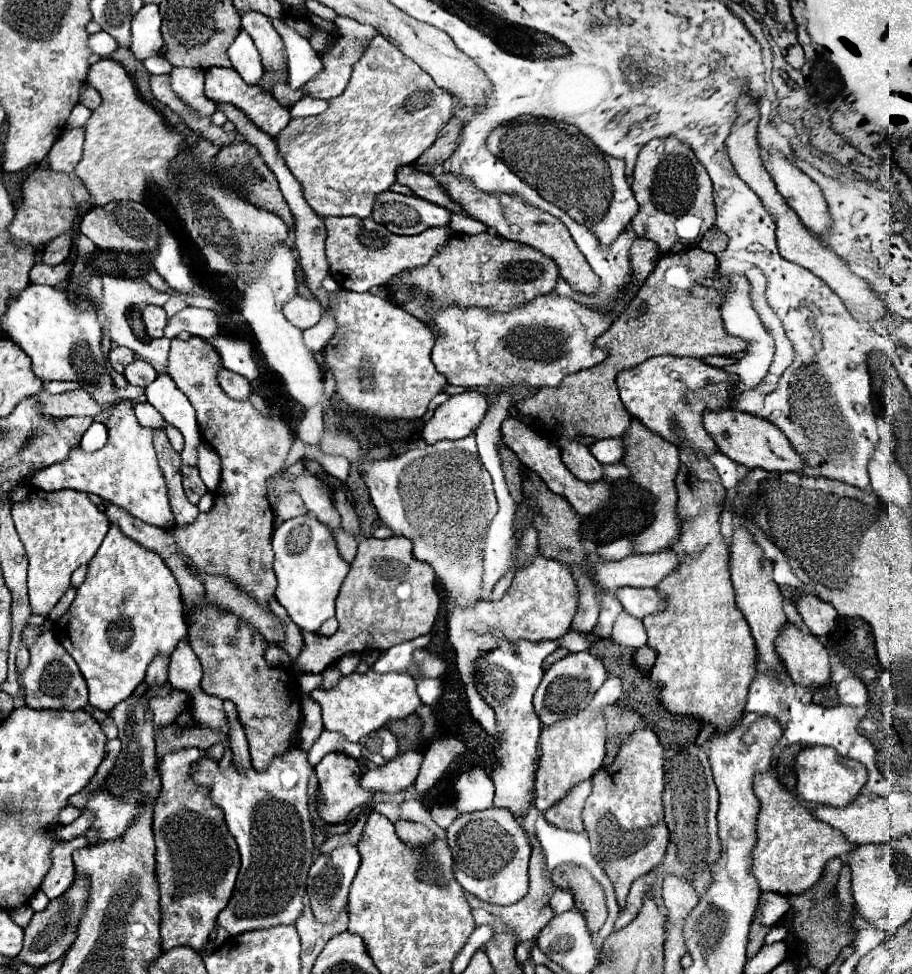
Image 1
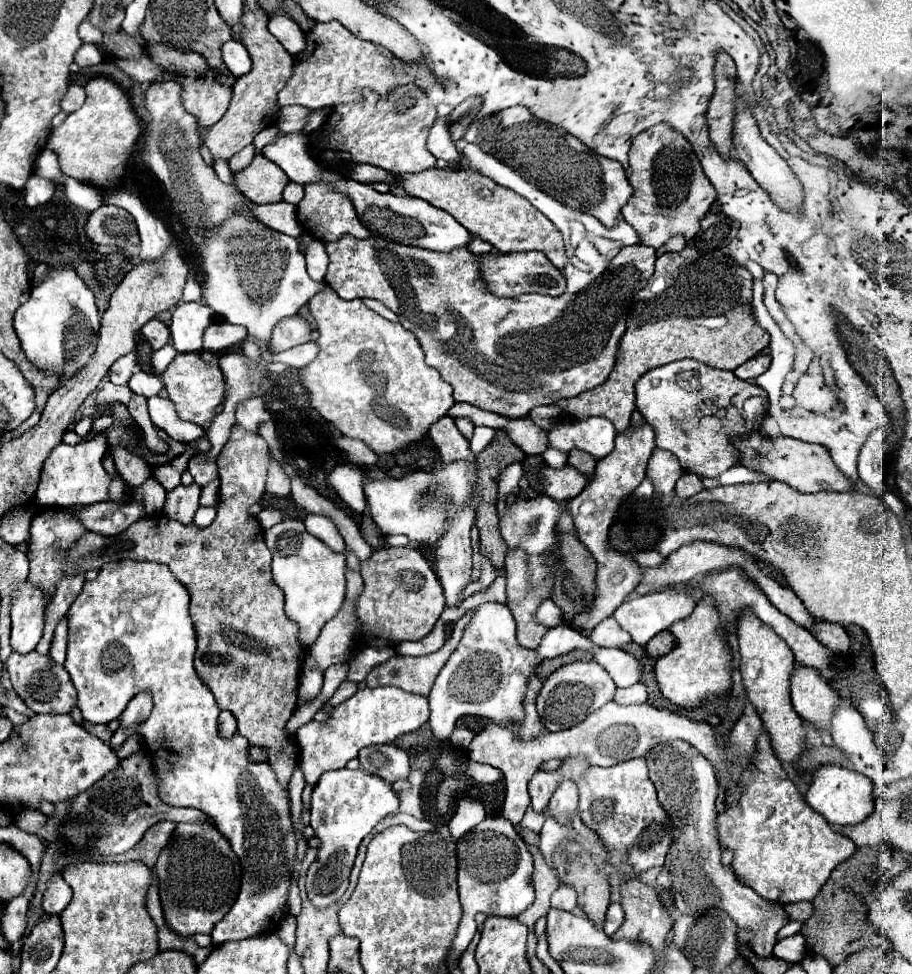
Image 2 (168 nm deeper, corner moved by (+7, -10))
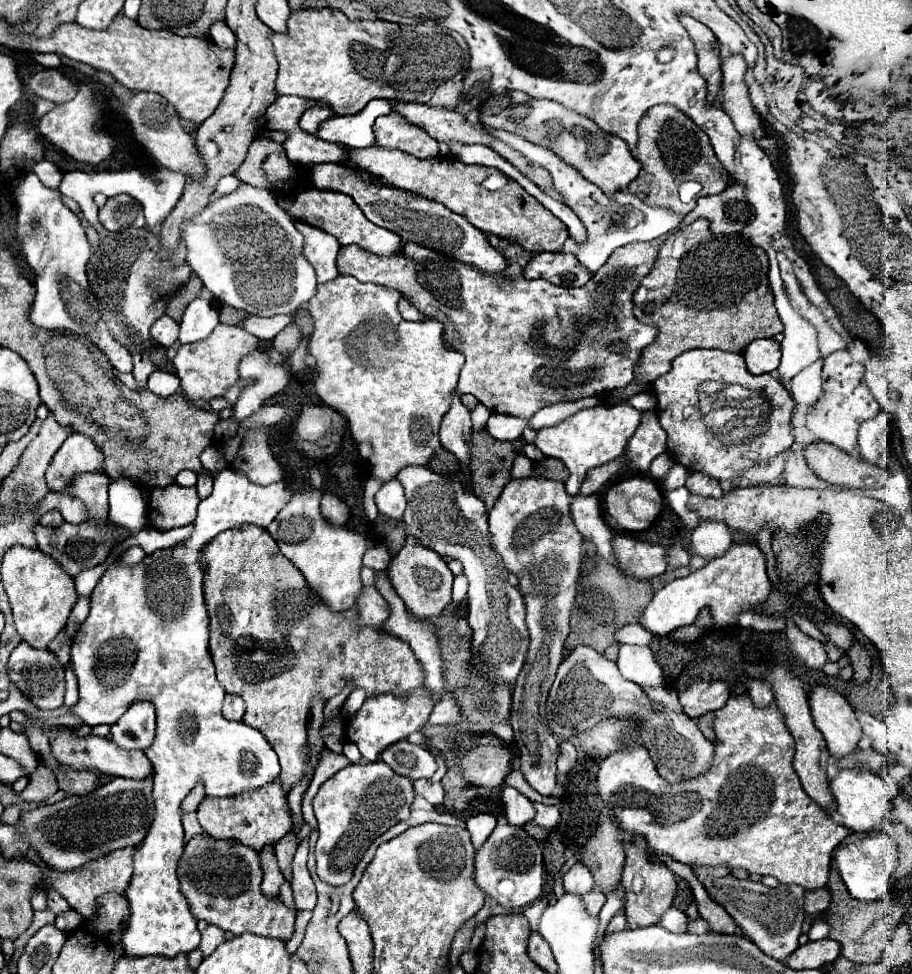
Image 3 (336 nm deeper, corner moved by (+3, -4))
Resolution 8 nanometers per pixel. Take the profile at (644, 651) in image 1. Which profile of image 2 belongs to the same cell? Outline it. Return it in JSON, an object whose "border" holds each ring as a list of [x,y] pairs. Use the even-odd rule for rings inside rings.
{"border":[[[661,632],[661,634],[657,634],[655,638],[651,638],[651,640],[647,642],[645,652],[647,652],[649,658],[657,660],[657,658],[661,658],[663,654],[667,654],[667,652],[673,648],[673,644],[675,644],[673,636],[671,636],[669,632]]]}

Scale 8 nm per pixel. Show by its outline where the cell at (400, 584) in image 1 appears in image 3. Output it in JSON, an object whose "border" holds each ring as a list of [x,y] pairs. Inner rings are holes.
{"border":[[[421,544],[417,546],[405,546],[389,564],[389,576],[393,582],[393,588],[403,598],[409,612],[415,616],[437,616],[441,610],[445,610],[451,604],[451,586],[453,586],[453,574],[447,566],[447,562],[433,552],[431,548],[425,548]]]}

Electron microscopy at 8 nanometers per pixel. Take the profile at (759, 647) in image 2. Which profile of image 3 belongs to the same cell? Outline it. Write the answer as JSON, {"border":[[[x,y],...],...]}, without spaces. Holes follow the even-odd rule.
{"border":[[[775,664],[771,666],[771,672],[765,674],[765,680],[769,680],[769,684],[773,686],[775,692],[775,704],[779,706],[779,710],[785,716],[785,724],[789,728],[789,732],[793,734],[795,742],[797,742],[797,752],[793,758],[793,768],[801,778],[803,790],[825,810],[829,812],[831,808],[835,808],[835,798],[829,790],[829,778],[827,778],[827,762],[829,762],[829,752],[825,748],[825,738],[819,734],[819,730],[813,724],[811,718],[811,710],[809,710],[809,702],[807,702],[807,694],[803,690],[803,682],[799,678],[795,678],[791,674],[791,670],[783,664]]]}

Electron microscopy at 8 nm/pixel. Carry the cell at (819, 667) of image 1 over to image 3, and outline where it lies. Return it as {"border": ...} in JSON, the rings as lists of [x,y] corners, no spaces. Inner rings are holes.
{"border":[[[817,686],[811,692],[809,706],[815,726],[827,740],[829,754],[833,758],[853,754],[863,732],[849,702],[829,686]]]}

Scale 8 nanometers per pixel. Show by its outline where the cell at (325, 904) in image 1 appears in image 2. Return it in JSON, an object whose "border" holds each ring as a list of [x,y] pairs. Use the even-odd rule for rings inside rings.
{"border":[[[329,770],[325,772],[317,786],[313,788],[311,800],[311,826],[315,836],[321,840],[319,856],[309,866],[305,888],[309,902],[323,910],[335,904],[349,886],[349,874],[353,868],[353,860],[357,856],[357,848],[361,840],[371,832],[371,828],[383,820],[387,814],[399,808],[397,794],[389,784],[385,784],[379,776],[367,774],[363,770]]]}

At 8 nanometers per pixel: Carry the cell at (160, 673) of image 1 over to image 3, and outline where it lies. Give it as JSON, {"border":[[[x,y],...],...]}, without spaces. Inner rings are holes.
{"border":[[[151,702],[133,704],[113,726],[111,740],[123,750],[147,750],[155,740],[155,708]]]}

